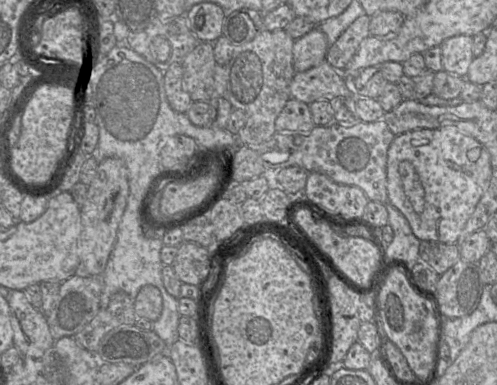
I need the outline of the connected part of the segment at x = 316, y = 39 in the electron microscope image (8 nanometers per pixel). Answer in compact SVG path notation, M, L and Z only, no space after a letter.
M317 27L295 40L293 46L295 72L304 72L320 65L326 59L328 48L326 35Z

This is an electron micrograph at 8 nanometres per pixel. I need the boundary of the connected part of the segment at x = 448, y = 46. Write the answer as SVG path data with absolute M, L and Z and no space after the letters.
M454 36L445 40L440 47L443 70L466 78L469 66L474 59L473 37Z

